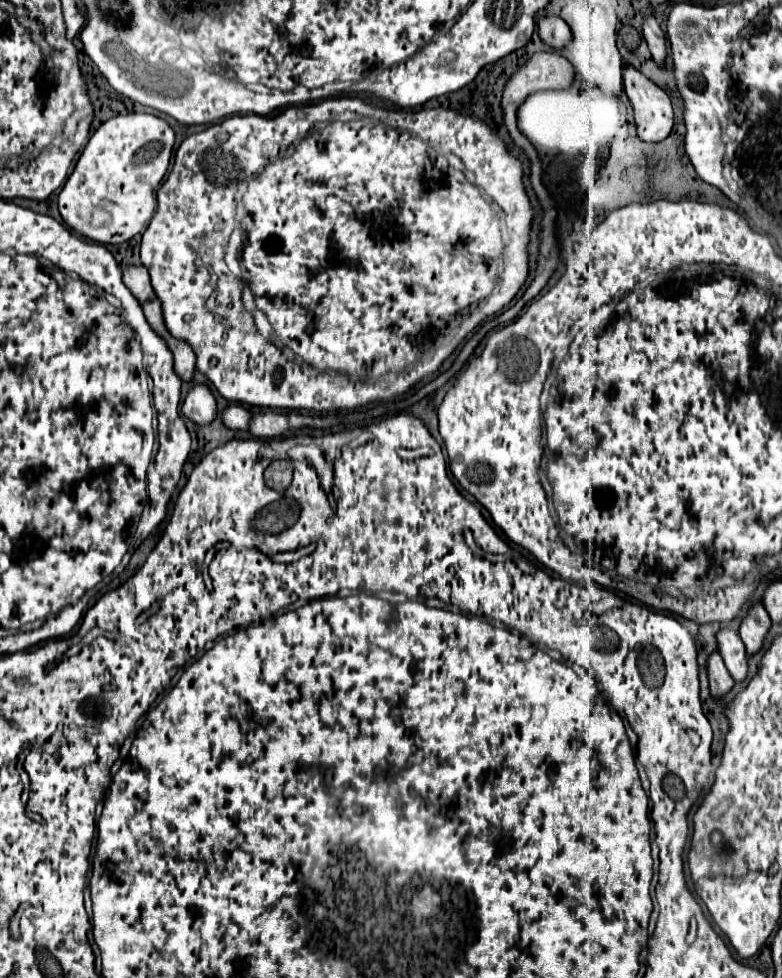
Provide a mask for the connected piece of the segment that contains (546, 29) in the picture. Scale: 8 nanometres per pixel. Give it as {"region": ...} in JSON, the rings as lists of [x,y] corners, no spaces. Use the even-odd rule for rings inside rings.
{"region":[[[542,16],[538,22],[538,34],[552,50],[564,50],[572,42],[572,32],[560,16]]]}

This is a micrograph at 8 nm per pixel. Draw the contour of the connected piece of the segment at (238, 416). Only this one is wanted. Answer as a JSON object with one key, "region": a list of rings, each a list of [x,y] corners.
{"region":[[[238,404],[234,406],[228,406],[222,414],[222,420],[224,424],[230,428],[230,430],[248,430],[248,420],[250,420],[250,412]]]}

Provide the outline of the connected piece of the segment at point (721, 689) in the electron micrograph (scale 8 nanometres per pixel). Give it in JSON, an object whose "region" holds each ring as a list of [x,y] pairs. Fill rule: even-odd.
{"region":[[[714,652],[708,658],[708,680],[710,680],[710,694],[712,694],[714,700],[724,698],[734,686],[734,680],[728,674],[728,670],[726,670],[718,652]]]}

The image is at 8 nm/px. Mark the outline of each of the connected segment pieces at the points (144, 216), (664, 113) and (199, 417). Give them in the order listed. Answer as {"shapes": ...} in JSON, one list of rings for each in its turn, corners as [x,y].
{"shapes":[[[[124,114],[106,120],[80,154],[74,172],[58,194],[66,226],[100,244],[122,244],[136,236],[154,216],[156,190],[166,176],[174,132],[152,114]]],[[[624,66],[624,88],[634,106],[638,136],[646,142],[664,140],[674,124],[668,94],[632,66]]],[[[196,384],[188,392],[188,396],[182,404],[182,414],[200,426],[212,424],[216,418],[216,412],[218,412],[216,400],[214,400],[212,392],[208,390],[208,386],[204,386],[204,384]]]]}

